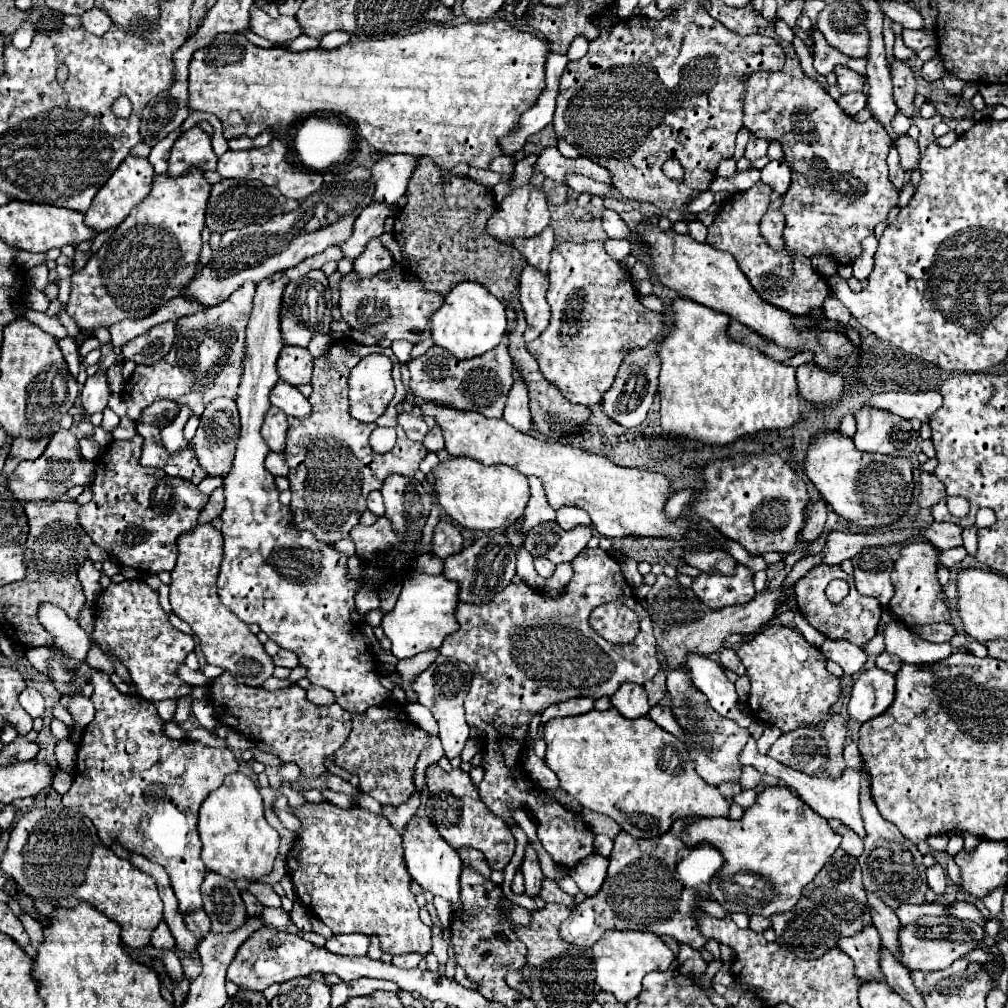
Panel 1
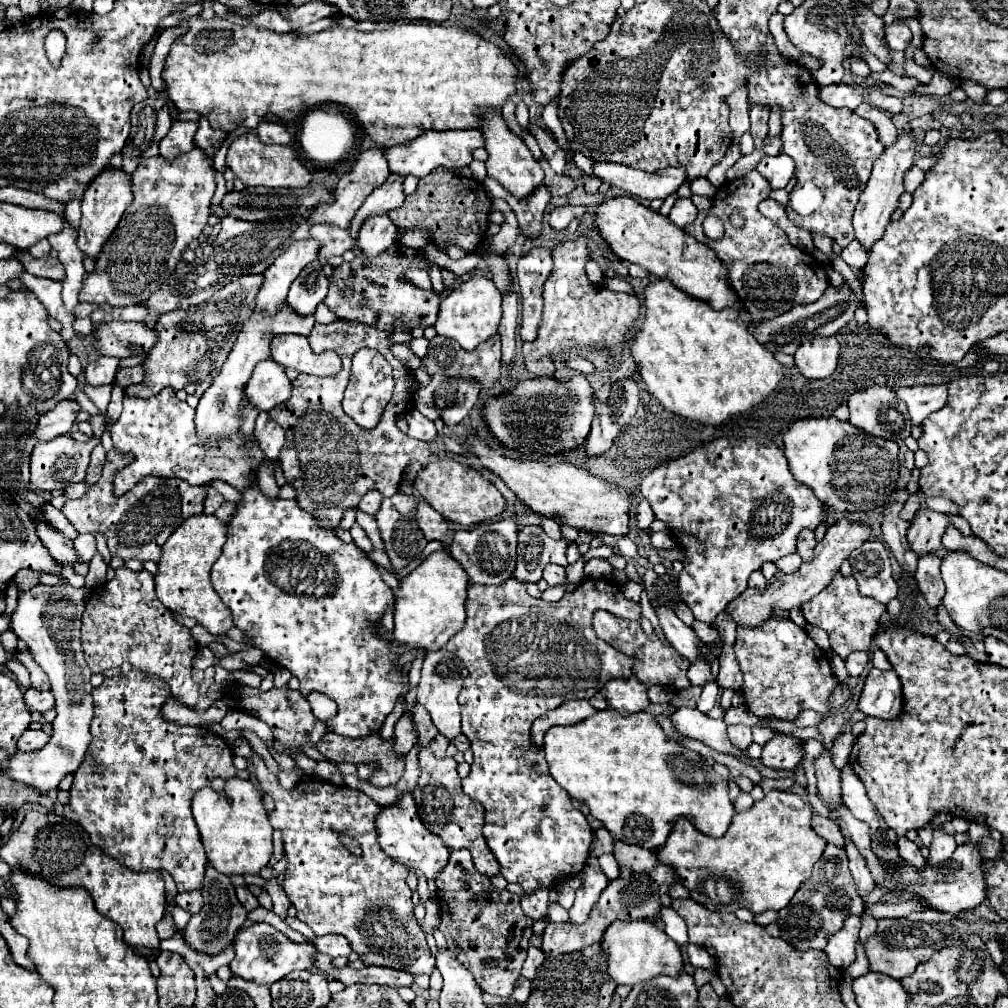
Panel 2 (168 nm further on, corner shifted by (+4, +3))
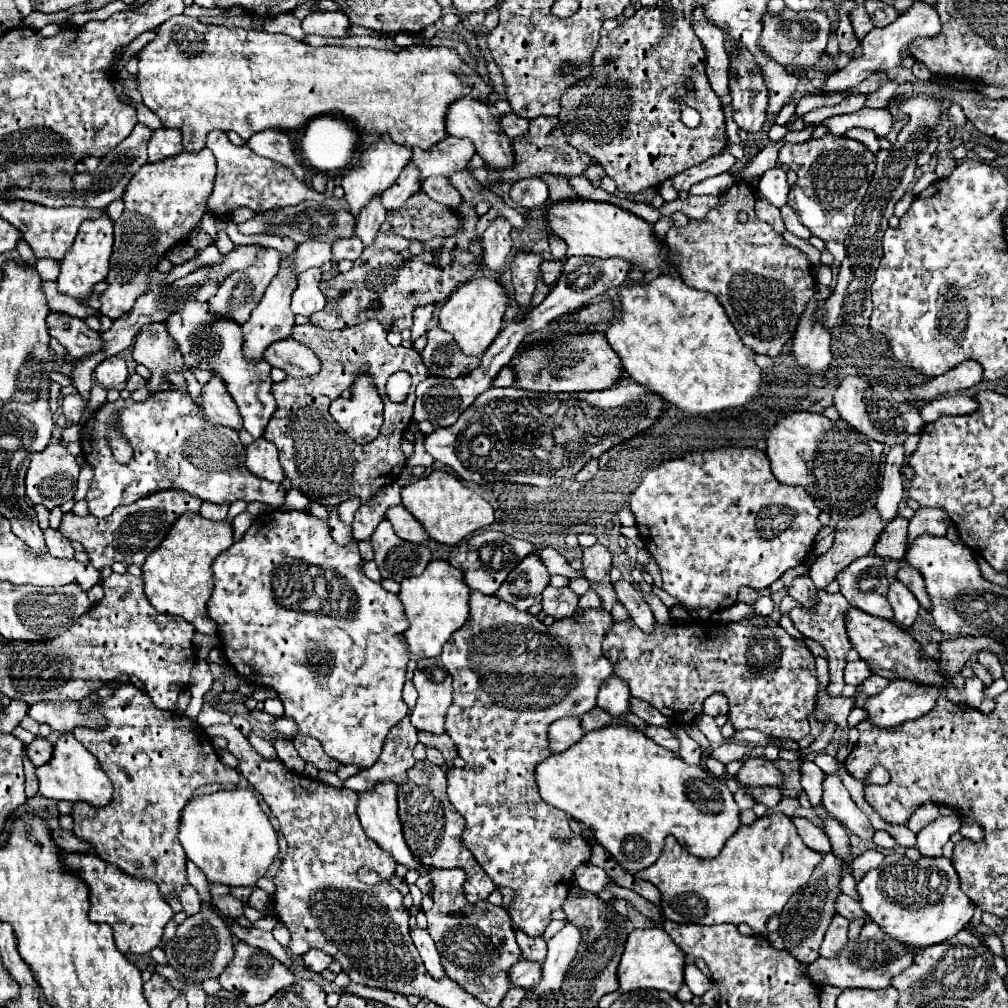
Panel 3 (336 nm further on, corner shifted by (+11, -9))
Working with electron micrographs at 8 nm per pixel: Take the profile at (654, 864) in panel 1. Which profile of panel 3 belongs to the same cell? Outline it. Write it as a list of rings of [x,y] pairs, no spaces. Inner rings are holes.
[[[521,959],[509,969],[509,981],[515,987],[529,989],[533,983],[537,983],[537,979],[541,979],[541,967],[537,967],[537,963],[523,963]]]

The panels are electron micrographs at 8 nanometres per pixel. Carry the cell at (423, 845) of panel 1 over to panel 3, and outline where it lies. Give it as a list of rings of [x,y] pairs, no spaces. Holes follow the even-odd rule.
[[[385,781],[385,783],[377,783],[377,787],[369,789],[369,791],[361,791],[357,793],[359,795],[359,803],[357,803],[357,815],[359,815],[359,821],[365,829],[365,833],[377,843],[381,845],[387,853],[391,853],[391,857],[405,865],[407,869],[421,869],[421,865],[417,863],[417,859],[413,859],[405,839],[403,839],[403,831],[401,831],[401,821],[399,821],[399,815],[397,815],[397,785],[391,783],[391,781]]]

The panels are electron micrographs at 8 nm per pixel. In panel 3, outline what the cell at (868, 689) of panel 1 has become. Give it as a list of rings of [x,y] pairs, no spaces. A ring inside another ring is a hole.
[[[895,679],[891,685],[865,701],[865,709],[869,711],[869,719],[877,727],[895,727],[909,719],[919,719],[929,713],[939,697],[939,689],[935,685],[921,685],[915,681]]]

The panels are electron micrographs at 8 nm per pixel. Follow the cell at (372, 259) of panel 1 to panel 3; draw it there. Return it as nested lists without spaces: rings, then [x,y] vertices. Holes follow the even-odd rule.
[[[379,195],[373,197],[373,199],[361,209],[361,213],[359,213],[359,217],[357,217],[355,237],[361,237],[363,243],[365,243],[365,247],[367,247],[369,243],[373,243],[373,239],[377,237],[379,227],[381,227],[381,223],[385,221],[385,215],[387,215],[387,211],[385,211],[385,207],[381,205],[381,197],[379,197]]]

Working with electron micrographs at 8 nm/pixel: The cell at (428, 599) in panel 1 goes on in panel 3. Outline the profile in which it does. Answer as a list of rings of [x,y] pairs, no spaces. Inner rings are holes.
[[[431,561],[419,577],[405,579],[401,583],[399,599],[411,623],[409,631],[405,631],[405,641],[411,653],[421,657],[441,655],[441,647],[445,645],[445,641],[457,629],[461,629],[469,617],[469,595],[471,589],[465,585],[463,571],[457,571],[447,561]]]

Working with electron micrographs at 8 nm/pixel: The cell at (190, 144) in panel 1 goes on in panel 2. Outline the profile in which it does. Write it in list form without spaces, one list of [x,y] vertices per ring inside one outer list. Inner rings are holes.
[[[174,121],[168,135],[160,141],[160,155],[164,159],[174,159],[178,153],[186,153],[194,149],[196,131],[198,131],[198,123],[194,121]]]

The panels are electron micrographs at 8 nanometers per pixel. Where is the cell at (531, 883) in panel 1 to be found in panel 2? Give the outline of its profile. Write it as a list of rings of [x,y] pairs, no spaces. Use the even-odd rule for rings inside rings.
[[[538,887],[536,891],[526,893],[522,897],[522,909],[532,919],[544,917],[546,915],[546,907],[548,907],[548,889],[546,887]]]

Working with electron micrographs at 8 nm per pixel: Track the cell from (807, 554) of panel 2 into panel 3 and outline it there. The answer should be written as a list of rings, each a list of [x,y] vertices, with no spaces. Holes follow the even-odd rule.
[[[797,577],[793,581],[793,585],[789,587],[789,595],[803,607],[803,609],[813,609],[813,605],[817,603],[817,587],[813,585],[811,577]]]

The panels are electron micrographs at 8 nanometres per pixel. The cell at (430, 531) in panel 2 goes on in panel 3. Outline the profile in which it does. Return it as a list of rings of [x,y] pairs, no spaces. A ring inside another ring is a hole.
[[[393,505],[385,511],[385,517],[391,521],[395,533],[405,539],[405,541],[413,541],[413,543],[425,543],[427,535],[425,529],[421,527],[421,523],[417,523],[417,519],[413,519],[413,515],[409,515],[405,511],[403,505]]]

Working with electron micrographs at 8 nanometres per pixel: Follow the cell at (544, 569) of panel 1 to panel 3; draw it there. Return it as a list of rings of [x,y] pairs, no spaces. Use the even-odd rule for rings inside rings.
[[[547,587],[543,591],[543,611],[553,619],[567,619],[575,613],[579,597],[569,587]]]

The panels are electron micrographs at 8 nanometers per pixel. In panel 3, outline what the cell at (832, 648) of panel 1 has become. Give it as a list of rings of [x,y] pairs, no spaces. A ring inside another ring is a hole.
[[[853,661],[853,663],[847,663],[845,667],[845,683],[849,685],[861,685],[867,677],[871,677],[871,669],[865,661]]]

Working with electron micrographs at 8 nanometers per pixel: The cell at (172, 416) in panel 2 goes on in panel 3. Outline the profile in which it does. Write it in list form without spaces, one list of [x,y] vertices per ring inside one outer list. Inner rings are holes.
[[[183,391],[155,393],[141,403],[133,399],[103,403],[81,429],[81,449],[93,469],[93,481],[85,501],[89,513],[95,517],[109,517],[115,507],[135,503],[163,489],[183,489],[209,503],[231,505],[233,501],[245,499],[247,503],[267,503],[273,509],[285,507],[287,491],[281,483],[249,475],[245,467],[245,447],[237,431],[205,421],[201,407]],[[117,411],[121,411],[121,429],[127,431],[127,439],[133,447],[133,457],[127,465],[115,461],[105,439],[107,423]]]

